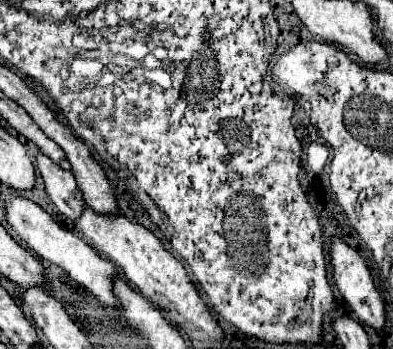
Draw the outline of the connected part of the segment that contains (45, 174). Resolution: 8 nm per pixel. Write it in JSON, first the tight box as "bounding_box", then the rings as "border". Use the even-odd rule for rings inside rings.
{"bounding_box":[36,153,82,221],"border":[[[44,153],[36,155],[36,169],[40,171],[46,191],[50,199],[54,201],[56,209],[68,219],[74,221],[82,211],[82,193],[76,185],[76,179],[70,171],[64,171],[62,167],[54,165],[50,157]]]}

